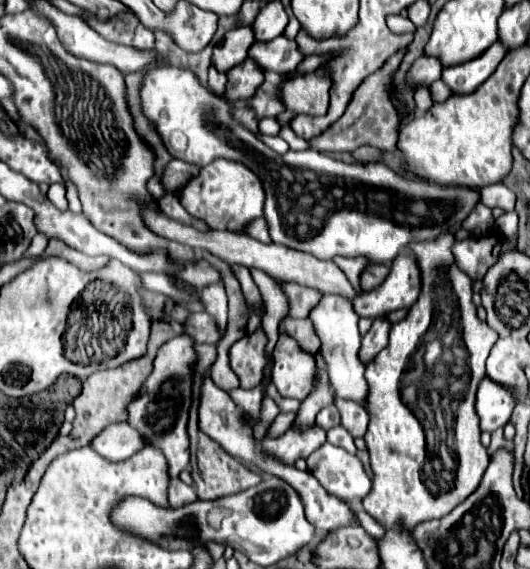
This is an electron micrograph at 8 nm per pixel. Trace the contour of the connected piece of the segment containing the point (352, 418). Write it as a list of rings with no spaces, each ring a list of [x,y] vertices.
[[[335,398],[335,406],[341,414],[341,424],[353,434],[353,438],[359,438],[367,432],[369,414],[367,410],[363,410],[363,406],[357,406],[355,402],[349,402],[343,398]]]

